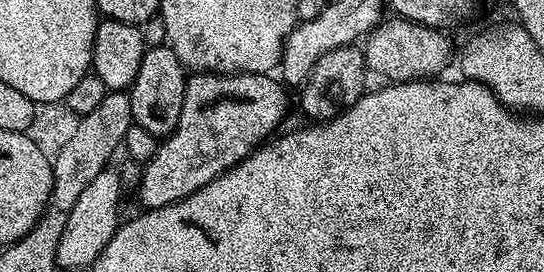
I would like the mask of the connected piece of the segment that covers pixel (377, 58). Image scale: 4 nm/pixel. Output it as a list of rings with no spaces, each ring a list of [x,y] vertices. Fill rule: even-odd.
[[[401,19],[383,20],[365,38],[366,67],[371,74],[379,73],[387,82],[401,83],[415,79],[430,79],[450,61],[450,41],[444,32],[429,25]]]

